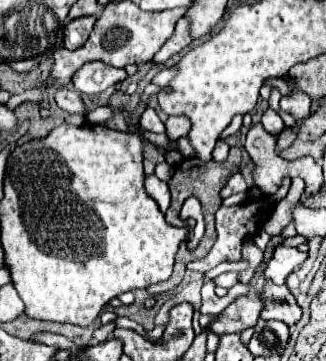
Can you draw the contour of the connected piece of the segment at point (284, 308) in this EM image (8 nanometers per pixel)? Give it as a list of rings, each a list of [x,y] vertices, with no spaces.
[[[267,281],[261,297],[265,303],[261,319],[277,319],[289,327],[301,319],[301,307],[297,305],[297,301],[291,295],[291,291],[287,289],[287,285],[275,285],[275,283]]]

